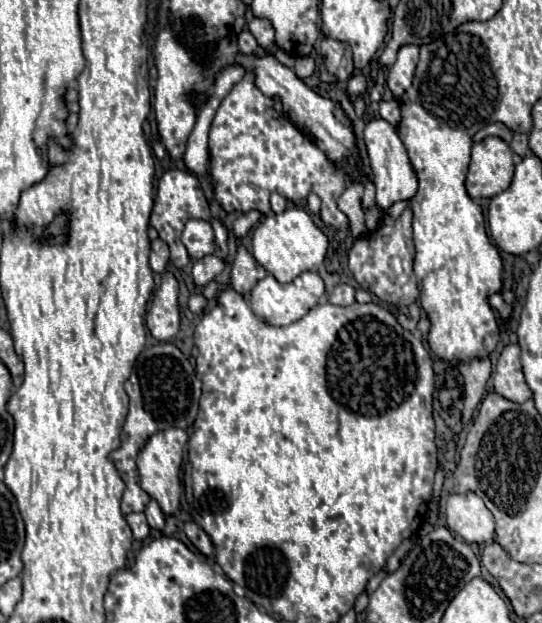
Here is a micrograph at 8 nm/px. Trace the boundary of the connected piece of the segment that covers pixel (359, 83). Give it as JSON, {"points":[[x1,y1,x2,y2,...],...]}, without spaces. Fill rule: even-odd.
{"points":[[362,73,354,75,354,77,350,79,350,83,348,83,348,91,350,91,352,95,362,95,362,93,366,91,366,75,362,75]]}

